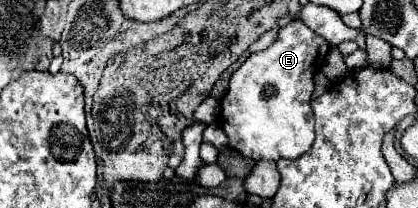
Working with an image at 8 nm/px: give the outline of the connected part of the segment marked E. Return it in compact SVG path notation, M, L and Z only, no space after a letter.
M293 19L289 25L279 29L277 41L259 53L251 53L247 61L233 73L229 81L229 91L221 99L221 115L219 123L229 137L229 147L237 149L241 155L253 161L279 161L279 159L295 159L311 149L315 133L315 121L311 111L311 95L313 95L313 77L319 71L321 63L329 53L329 43L315 31L311 31L301 19Z

